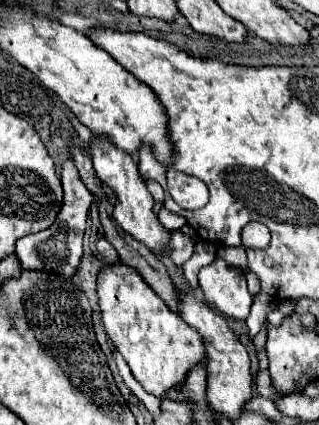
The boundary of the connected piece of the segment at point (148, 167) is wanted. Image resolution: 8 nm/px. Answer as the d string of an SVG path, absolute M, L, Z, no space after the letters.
M142 146L138 152L138 170L142 180L156 180L166 190L166 170L168 164L162 164L154 158L150 146Z

